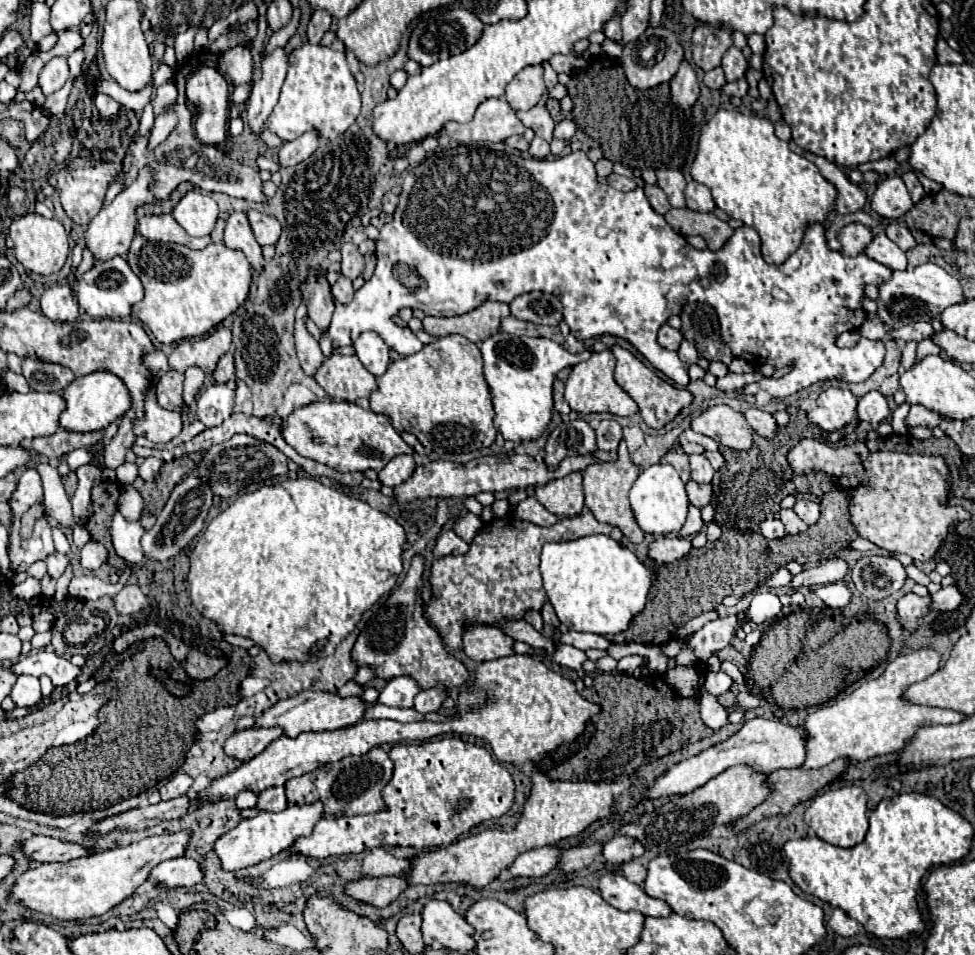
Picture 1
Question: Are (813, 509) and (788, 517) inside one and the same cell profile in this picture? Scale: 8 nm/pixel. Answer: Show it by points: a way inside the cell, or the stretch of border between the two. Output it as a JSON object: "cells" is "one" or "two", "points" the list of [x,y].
{"cells":"two","points":[[793,509],[796,515],[809,526]]}

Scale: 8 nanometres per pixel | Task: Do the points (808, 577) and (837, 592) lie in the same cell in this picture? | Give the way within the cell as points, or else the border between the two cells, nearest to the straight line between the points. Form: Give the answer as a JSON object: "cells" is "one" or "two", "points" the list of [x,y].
{"cells":"two","points":[[819,586],[828,583],[837,583],[838,581],[843,581]]}

